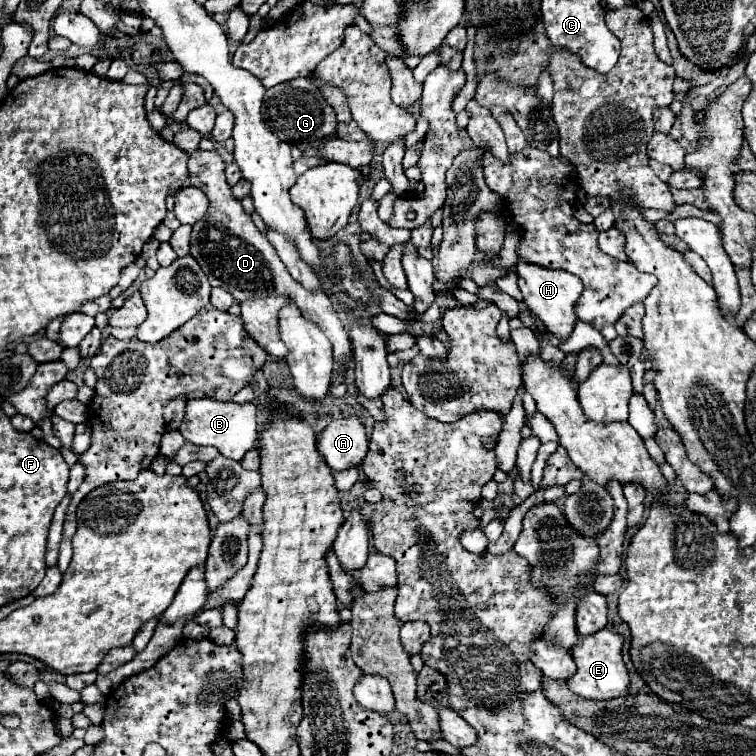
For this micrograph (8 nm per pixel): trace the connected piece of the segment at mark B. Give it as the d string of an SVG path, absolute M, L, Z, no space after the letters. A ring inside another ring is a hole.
M210 398L188 400L184 422L180 424L180 434L196 446L214 446L218 452L232 460L242 460L248 450L258 448L258 424L254 404L234 404Z

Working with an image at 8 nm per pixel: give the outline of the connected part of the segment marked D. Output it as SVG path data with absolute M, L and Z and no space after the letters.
M194 150L194 152L190 152L190 160L188 160L190 182L192 182L192 186L200 188L208 196L208 200L210 200L208 214L200 222L196 222L192 226L192 234L190 234L190 254L192 254L192 258L196 258L196 262L200 262L200 266L202 266L202 270L208 276L208 280L210 280L212 286L220 286L220 288L228 290L238 302L244 302L248 298L258 298L258 296L292 296L296 300L298 308L302 310L304 318L308 318L314 324L318 324L320 330L332 342L332 346L334 346L334 362L336 364L348 364L350 362L350 340L348 340L348 334L344 332L340 316L332 308L330 298L322 290L314 290L314 292L306 290L304 286L300 286L300 282L296 282L288 274L288 268L282 264L282 260L276 254L276 248L254 226L250 214L244 212L240 200L232 198L232 188L226 182L224 168L226 168L226 164L224 164L224 160L222 160L222 156L218 152L206 152L206 150Z

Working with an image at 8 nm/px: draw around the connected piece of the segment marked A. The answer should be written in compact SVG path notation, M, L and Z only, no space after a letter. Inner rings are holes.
M344 416L326 426L316 448L334 472L342 472L362 464L368 454L368 436L360 418Z

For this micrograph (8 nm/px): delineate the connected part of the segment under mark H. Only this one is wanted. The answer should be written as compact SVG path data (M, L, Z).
M518 262L518 286L522 290L524 302L530 308L532 314L536 314L546 330L556 336L560 342L566 342L578 322L574 306L582 294L582 282L580 278L576 278L574 274L568 274L564 270L548 270L542 266L534 266L534 264L526 264L526 262Z

